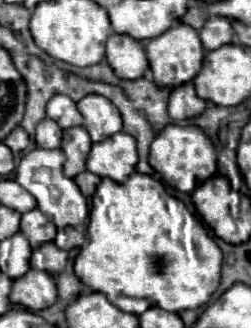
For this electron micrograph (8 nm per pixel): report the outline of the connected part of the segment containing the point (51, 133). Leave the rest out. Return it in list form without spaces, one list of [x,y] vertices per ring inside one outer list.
[[[44,118],[36,126],[36,144],[40,148],[60,148],[60,140],[62,140],[62,128],[54,120]]]

